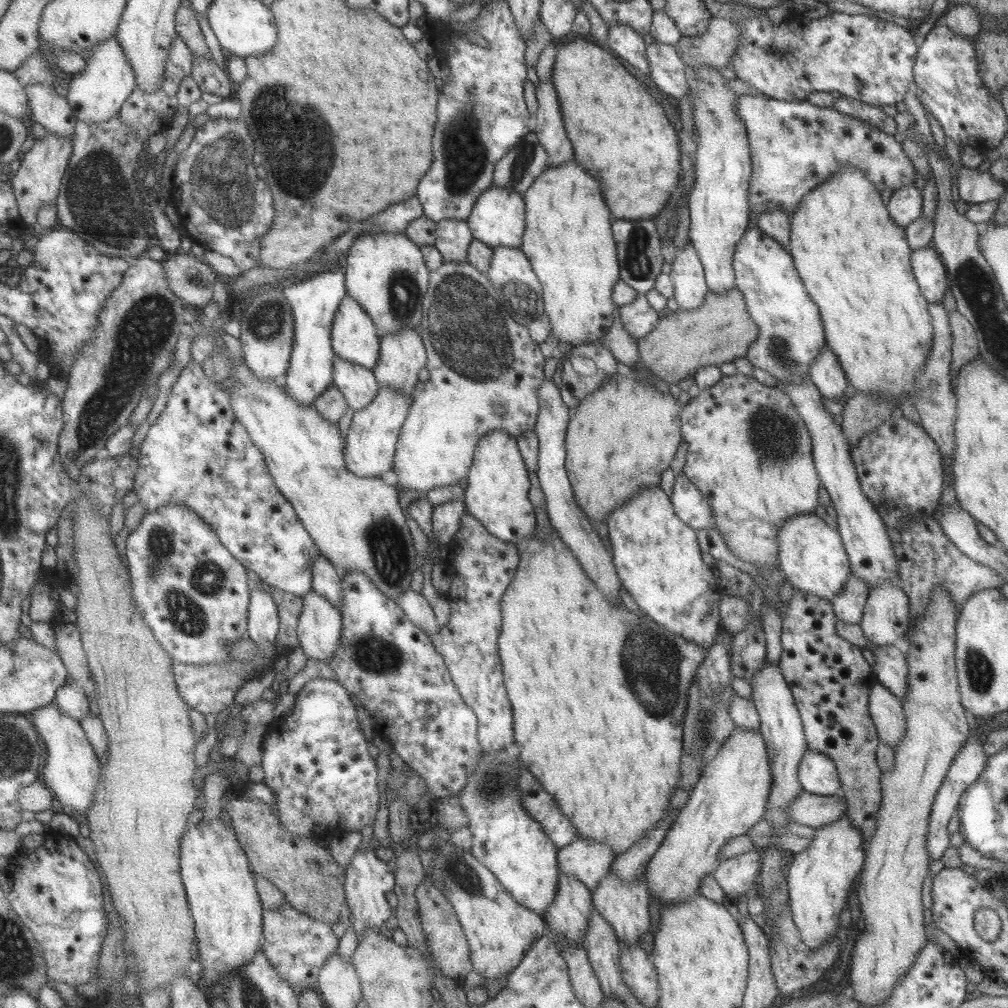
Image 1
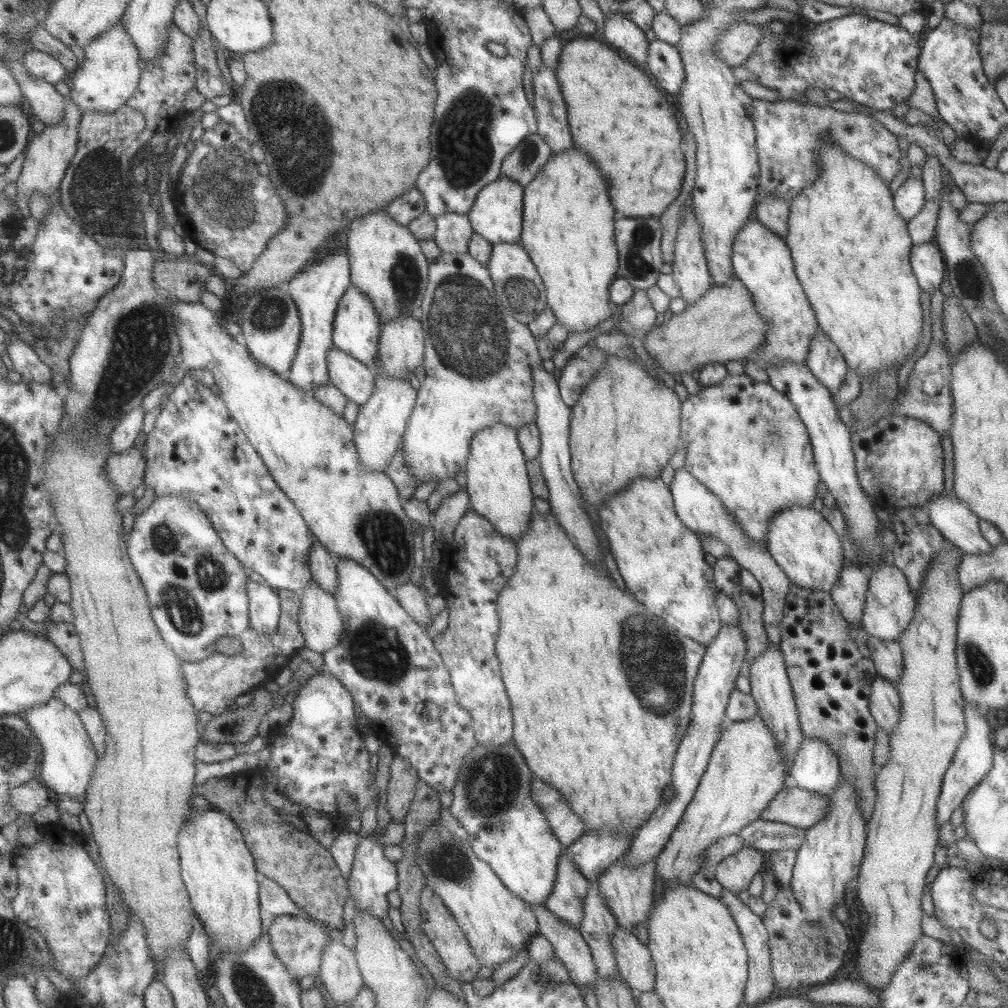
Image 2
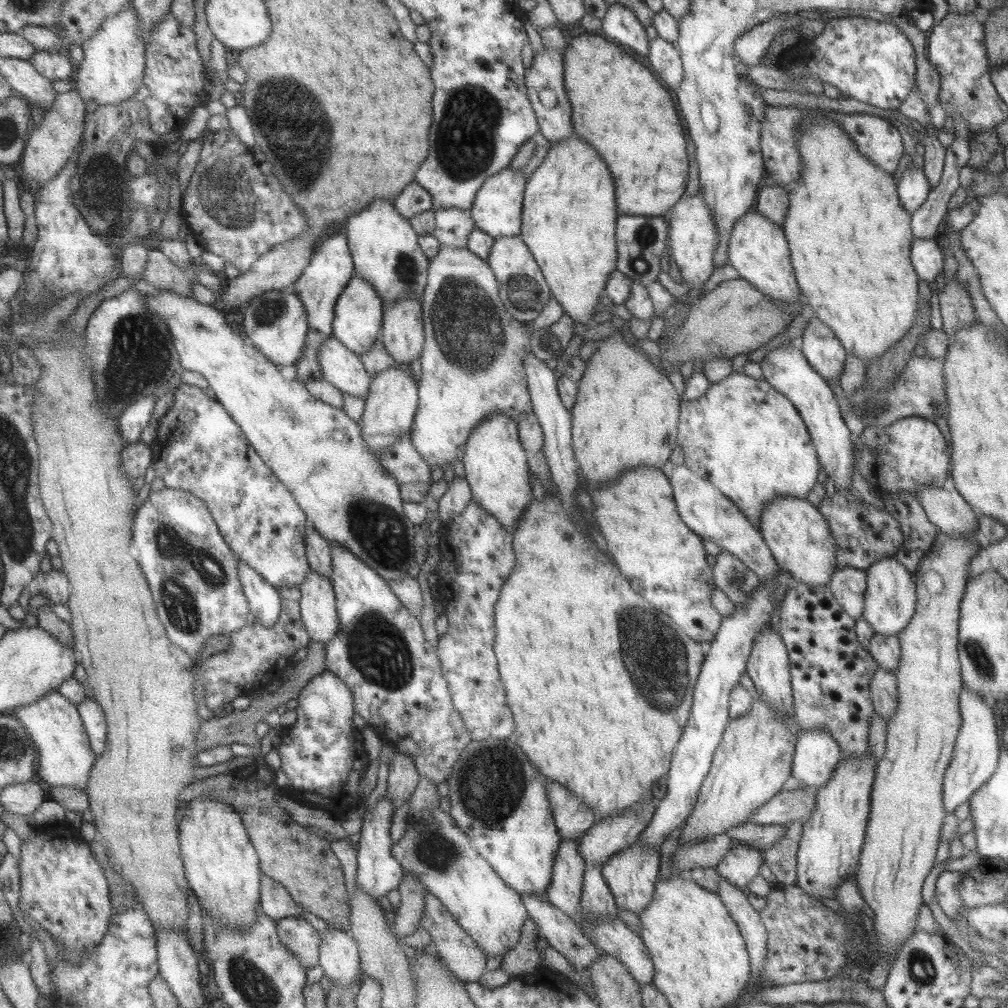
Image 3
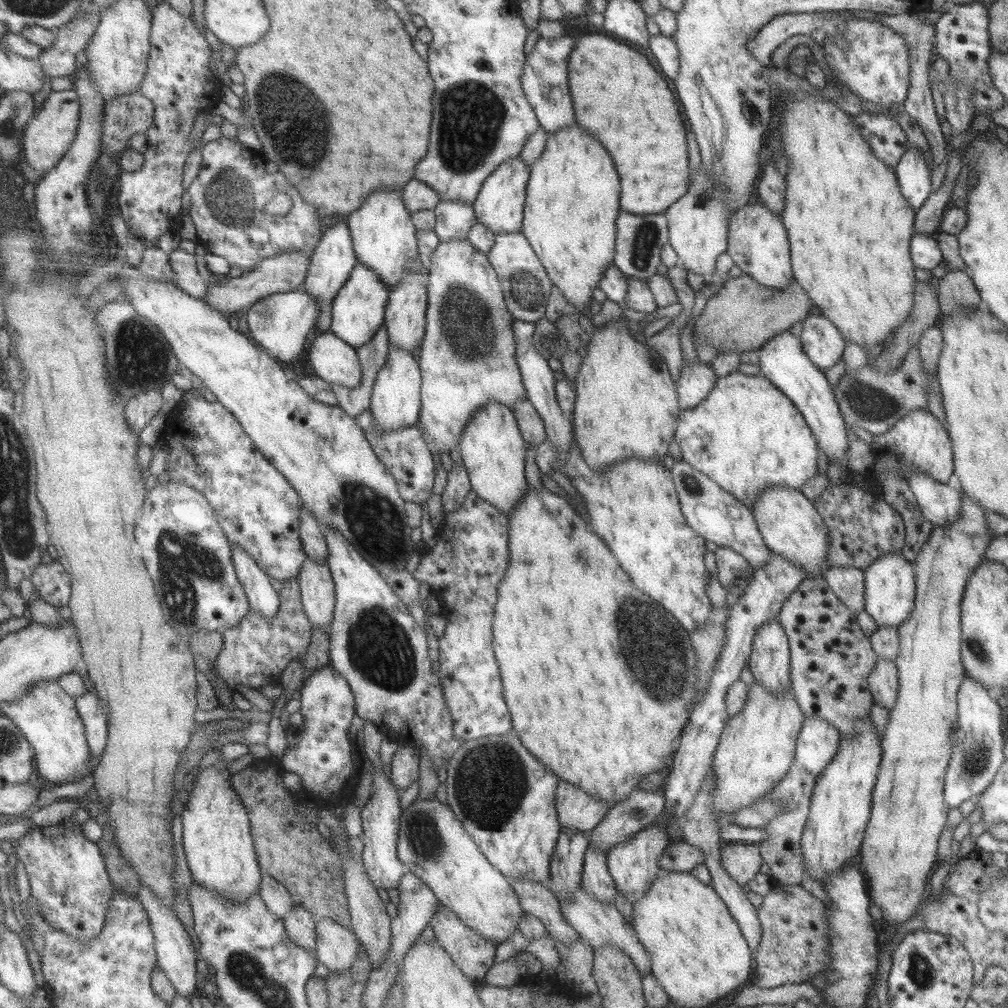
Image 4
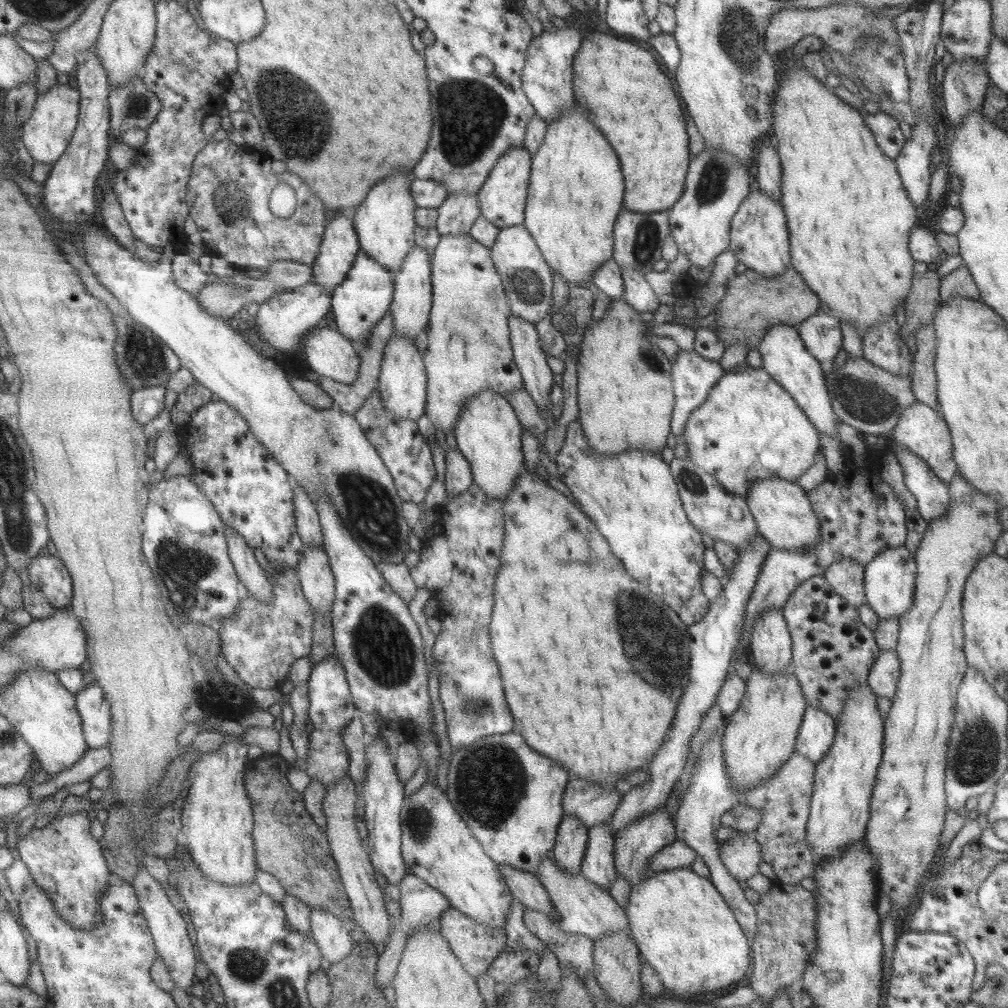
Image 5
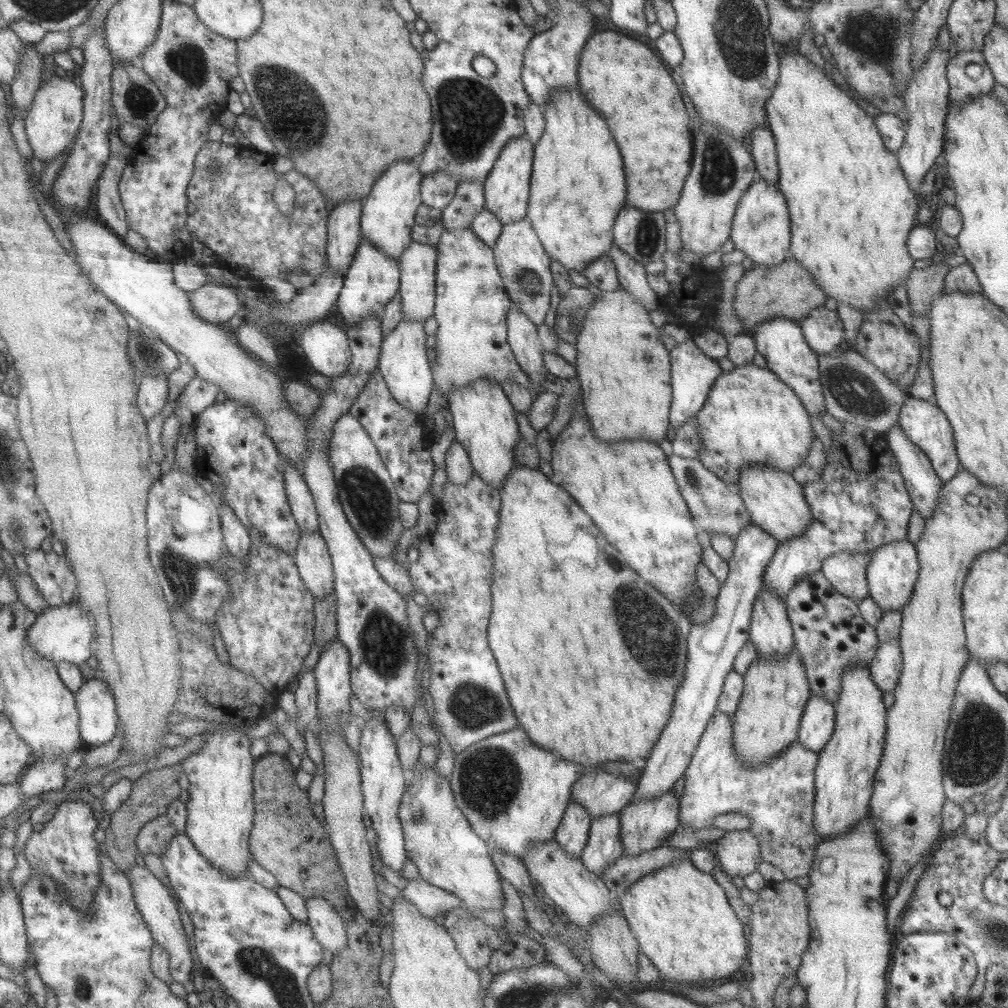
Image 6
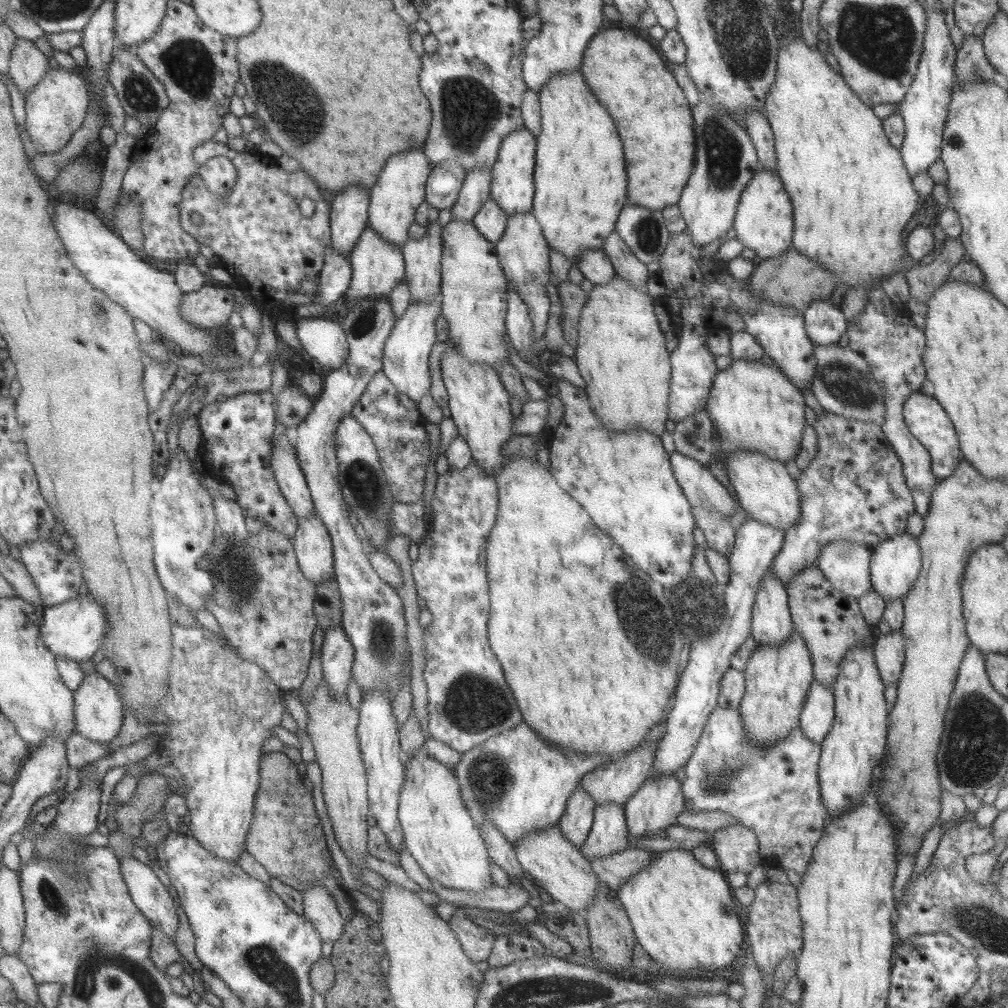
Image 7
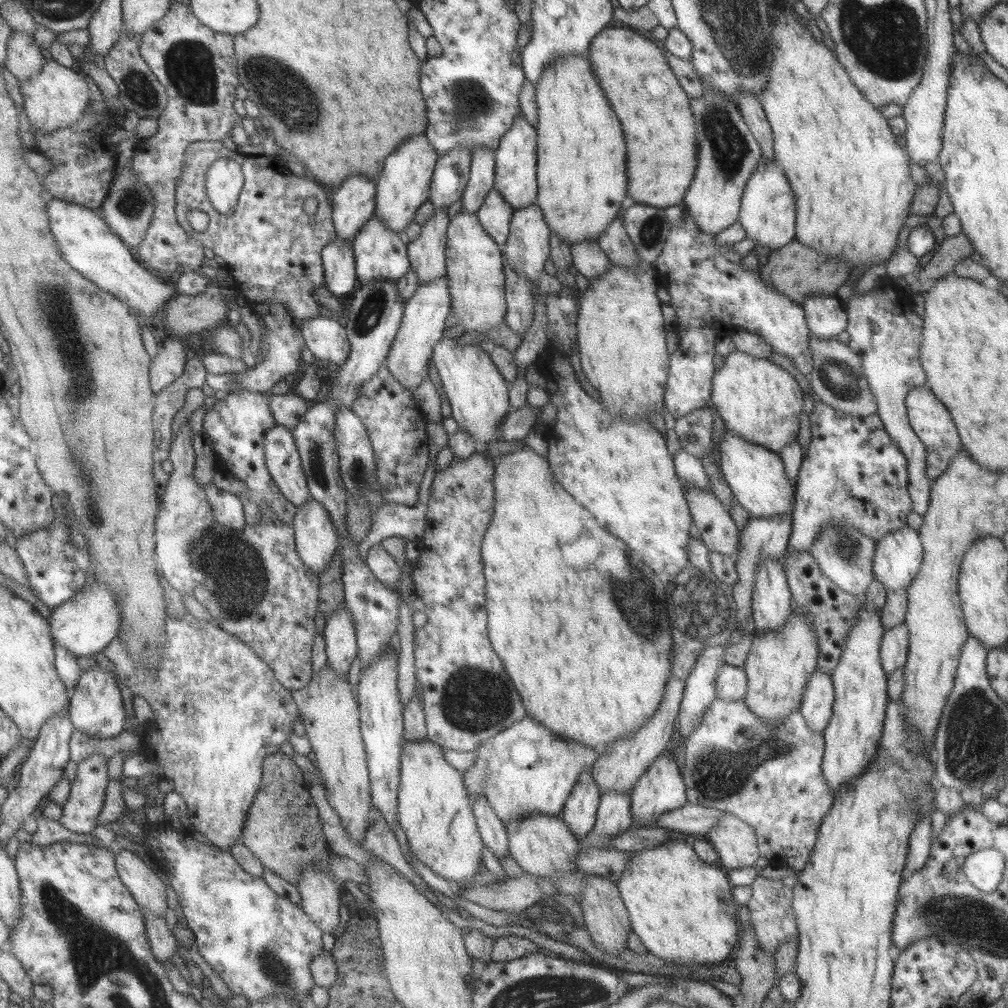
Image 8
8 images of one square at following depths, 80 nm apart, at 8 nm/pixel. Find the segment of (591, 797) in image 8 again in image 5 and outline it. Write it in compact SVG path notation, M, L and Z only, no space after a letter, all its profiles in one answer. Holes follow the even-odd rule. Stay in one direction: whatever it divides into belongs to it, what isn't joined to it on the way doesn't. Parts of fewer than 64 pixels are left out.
M565 814L560 820L551 857L566 874L577 874L588 841L588 829L574 816Z

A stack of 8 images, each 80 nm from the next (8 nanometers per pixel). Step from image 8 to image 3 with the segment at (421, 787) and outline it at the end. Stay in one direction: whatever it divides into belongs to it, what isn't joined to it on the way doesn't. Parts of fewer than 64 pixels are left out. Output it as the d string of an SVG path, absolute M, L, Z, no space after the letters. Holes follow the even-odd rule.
M437 808L406 817L405 832L390 846L391 856L415 873L418 880L449 911L485 957L503 957L519 942L528 915L520 894L507 886L479 856L455 821Z

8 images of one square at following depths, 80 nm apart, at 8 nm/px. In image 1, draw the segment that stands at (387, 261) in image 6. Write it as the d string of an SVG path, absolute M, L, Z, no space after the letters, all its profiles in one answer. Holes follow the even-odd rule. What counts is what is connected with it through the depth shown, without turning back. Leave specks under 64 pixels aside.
M345 295L330 330L331 348L337 358L372 370L379 356L380 336L368 314Z

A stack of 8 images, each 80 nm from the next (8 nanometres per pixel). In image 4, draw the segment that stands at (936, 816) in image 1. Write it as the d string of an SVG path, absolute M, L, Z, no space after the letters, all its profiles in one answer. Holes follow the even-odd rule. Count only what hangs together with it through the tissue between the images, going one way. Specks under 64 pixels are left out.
M965 675L956 694L957 726L952 751L944 776L943 800L948 808L958 808L967 799L975 799L993 780L1003 762L1001 751L1005 734L1000 729L1002 709L997 700L978 682Z

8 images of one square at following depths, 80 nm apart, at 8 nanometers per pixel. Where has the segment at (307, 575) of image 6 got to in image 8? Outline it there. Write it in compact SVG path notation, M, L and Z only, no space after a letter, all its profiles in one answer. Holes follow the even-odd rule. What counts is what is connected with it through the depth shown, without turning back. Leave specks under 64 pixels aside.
M309 498L293 516L294 545L303 566L313 573L327 571L336 548L336 530L323 507Z

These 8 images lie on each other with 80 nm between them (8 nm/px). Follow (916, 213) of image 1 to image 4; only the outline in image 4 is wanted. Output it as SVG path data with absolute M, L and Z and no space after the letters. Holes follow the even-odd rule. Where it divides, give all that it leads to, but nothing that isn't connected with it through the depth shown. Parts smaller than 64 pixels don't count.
M907 145L906 151L894 167L901 196L915 211L931 192L930 170L919 149L916 146L910 146L909 149Z

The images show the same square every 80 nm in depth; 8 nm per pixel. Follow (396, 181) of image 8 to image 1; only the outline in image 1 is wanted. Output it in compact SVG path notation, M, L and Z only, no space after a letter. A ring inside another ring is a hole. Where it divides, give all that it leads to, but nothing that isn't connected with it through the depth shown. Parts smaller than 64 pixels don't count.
M373 228L373 231L359 235L351 243L342 266L346 295L368 314L380 337L402 328L416 330L420 327L429 271L420 247L409 241L405 234L395 235Z

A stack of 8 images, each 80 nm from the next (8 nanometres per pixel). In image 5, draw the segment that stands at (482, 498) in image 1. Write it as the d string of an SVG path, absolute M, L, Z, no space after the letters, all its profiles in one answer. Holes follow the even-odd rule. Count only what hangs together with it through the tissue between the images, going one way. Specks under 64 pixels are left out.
M482 390L464 402L454 426L457 450L465 457L473 483L483 491L485 497L504 500L515 480L525 471L521 430L511 405L494 390Z

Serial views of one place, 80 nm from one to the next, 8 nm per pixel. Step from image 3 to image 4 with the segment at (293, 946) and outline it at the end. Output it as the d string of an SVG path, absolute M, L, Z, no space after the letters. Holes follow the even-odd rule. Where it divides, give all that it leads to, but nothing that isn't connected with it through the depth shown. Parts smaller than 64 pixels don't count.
M294 903L294 907L283 917L283 929L299 949L313 953L316 948L314 922L308 910Z

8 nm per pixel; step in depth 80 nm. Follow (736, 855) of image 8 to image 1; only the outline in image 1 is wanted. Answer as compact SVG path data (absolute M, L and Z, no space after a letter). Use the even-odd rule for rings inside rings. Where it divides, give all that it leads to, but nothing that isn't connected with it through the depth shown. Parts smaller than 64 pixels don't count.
M760 850L744 852L739 856L721 861L713 878L729 899L745 895L754 886L760 867Z

